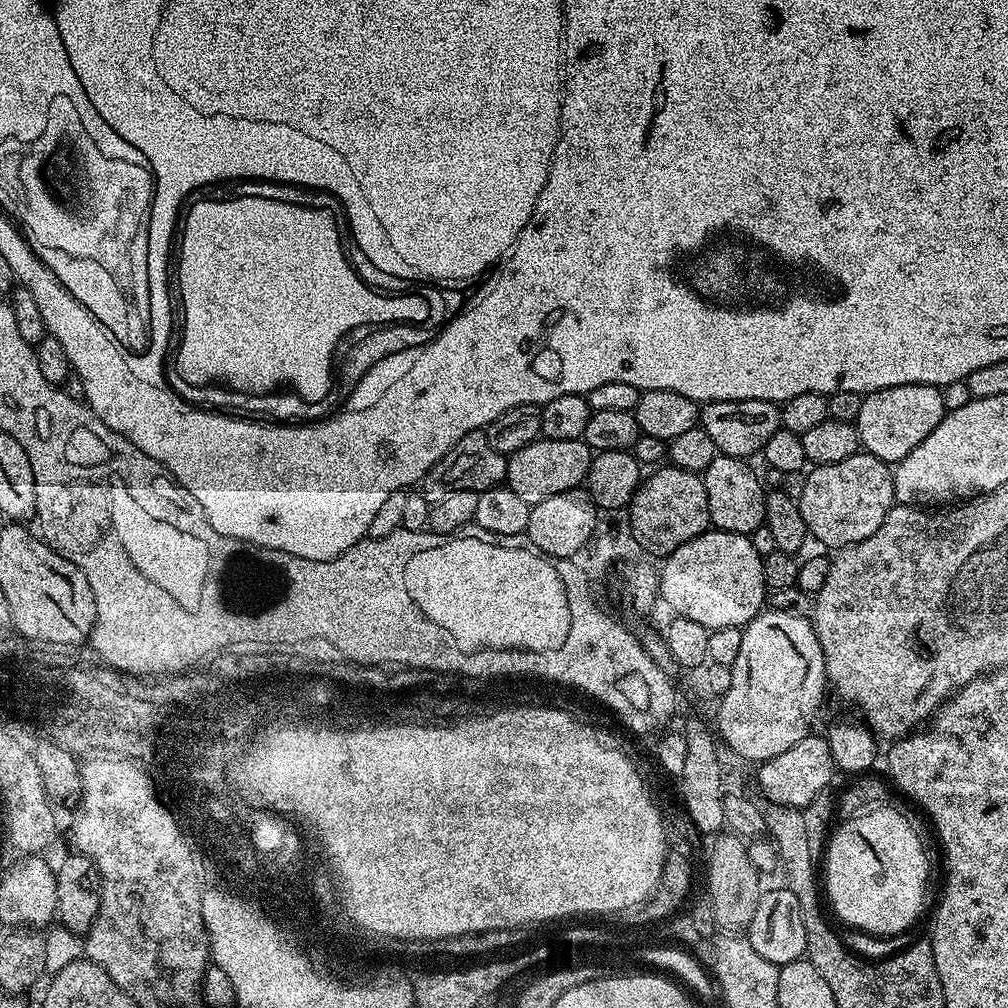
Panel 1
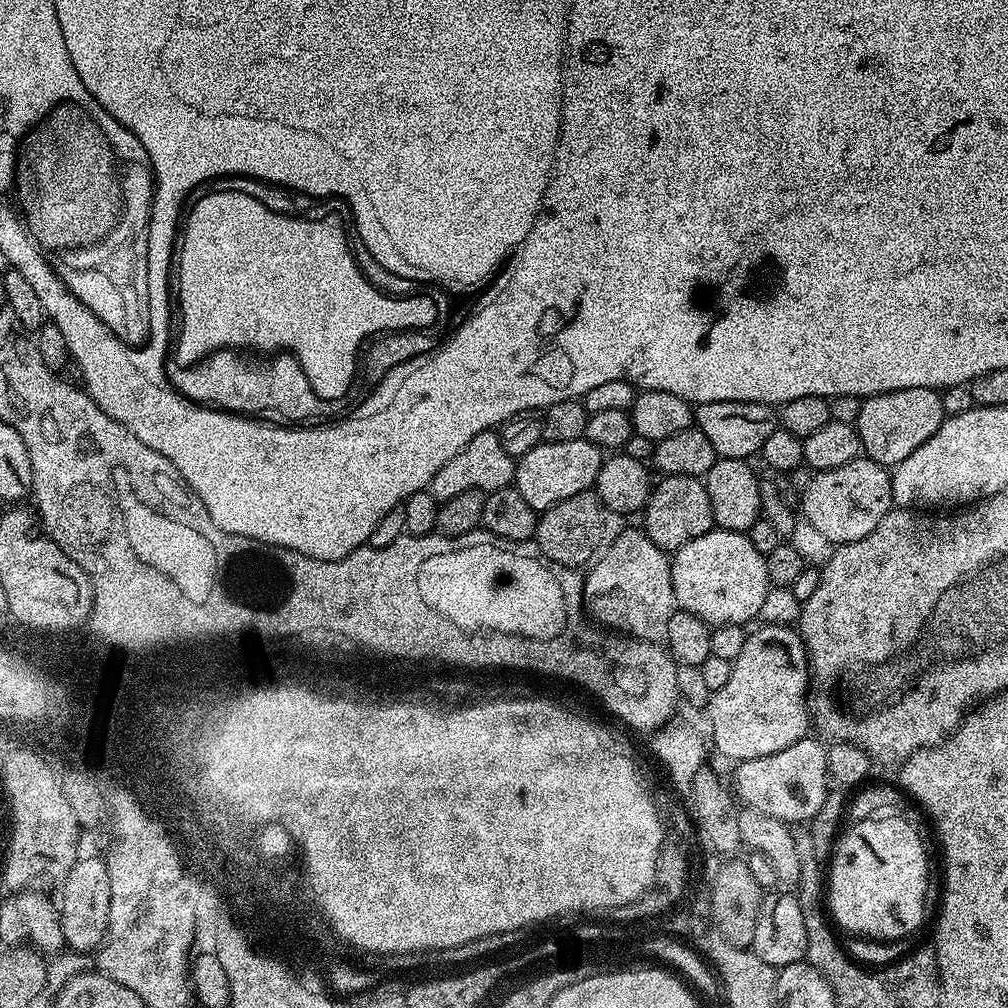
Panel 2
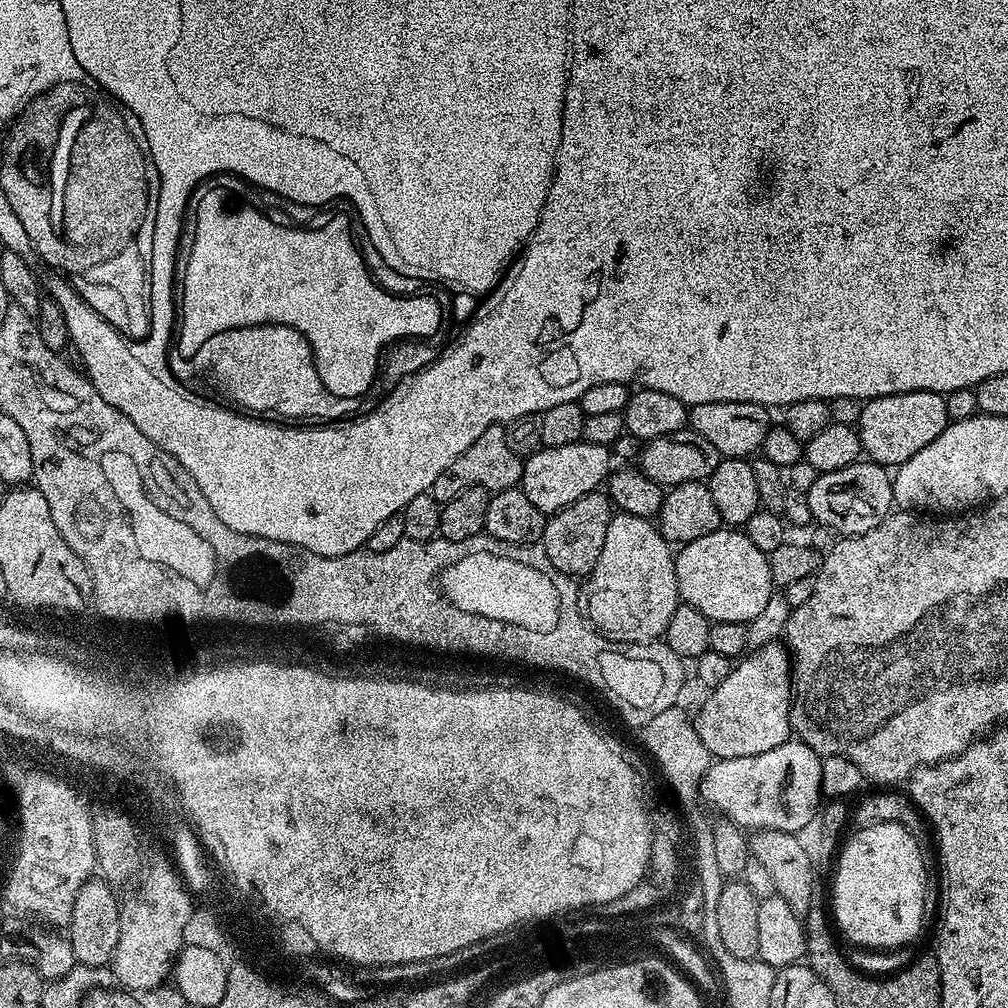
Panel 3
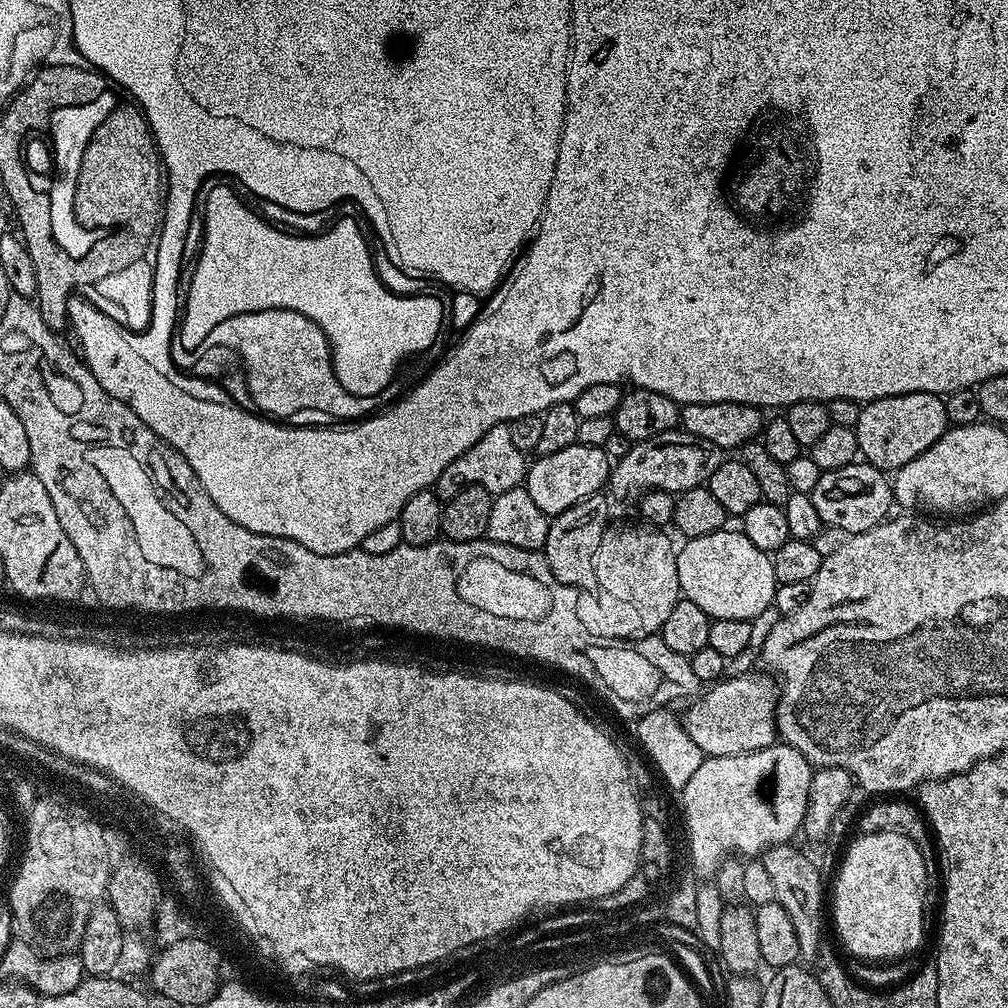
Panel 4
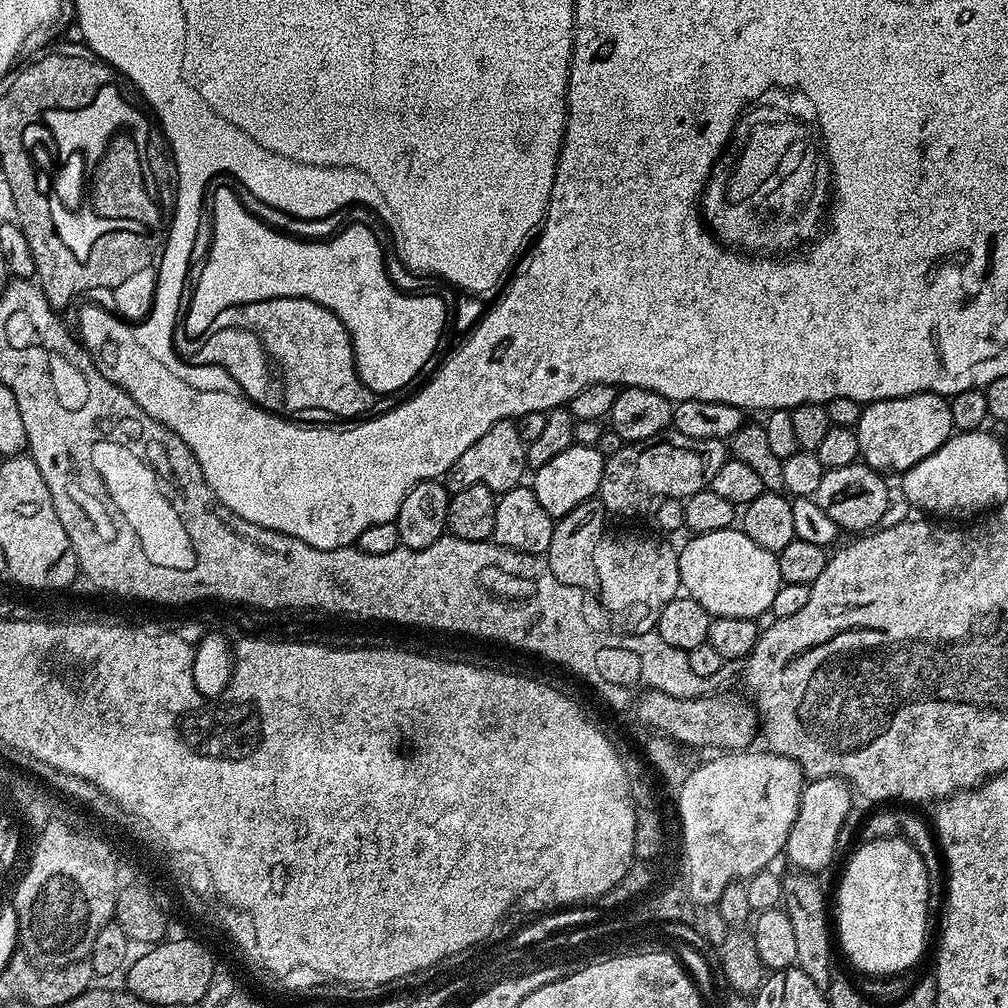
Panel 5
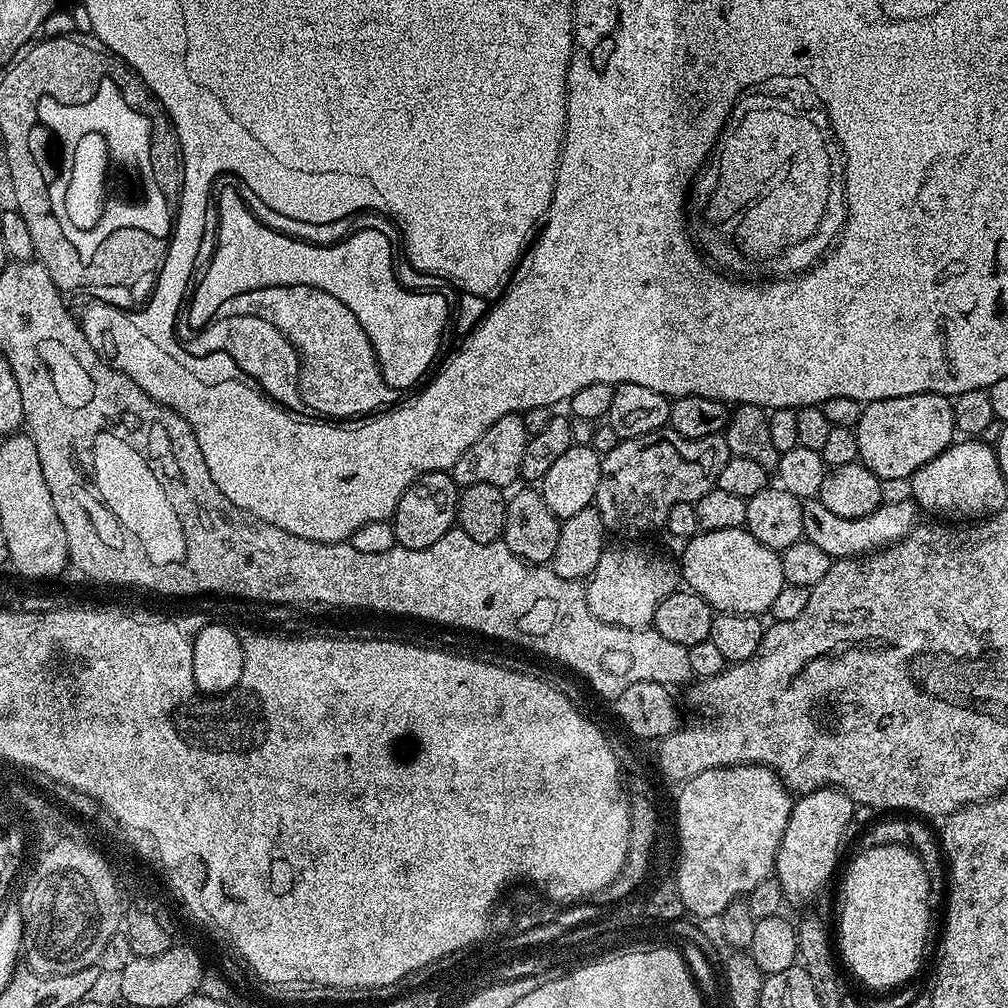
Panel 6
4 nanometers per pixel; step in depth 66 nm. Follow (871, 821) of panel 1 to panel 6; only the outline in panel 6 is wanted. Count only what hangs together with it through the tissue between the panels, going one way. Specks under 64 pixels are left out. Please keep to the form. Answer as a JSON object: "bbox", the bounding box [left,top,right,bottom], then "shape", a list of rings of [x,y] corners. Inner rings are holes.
{"bbox":[838,844,928,990],"shape":[[[901,844],[894,846],[874,846],[873,848],[864,848],[852,860],[852,865],[848,868],[848,873],[844,876],[844,905],[840,908],[840,944],[838,940],[838,956],[844,964],[872,990],[891,990],[899,988],[900,985],[909,983],[912,975],[920,968],[920,959],[924,956],[924,947],[928,944],[928,872],[924,868],[924,863],[916,857],[916,853],[908,848],[903,848]]]}

